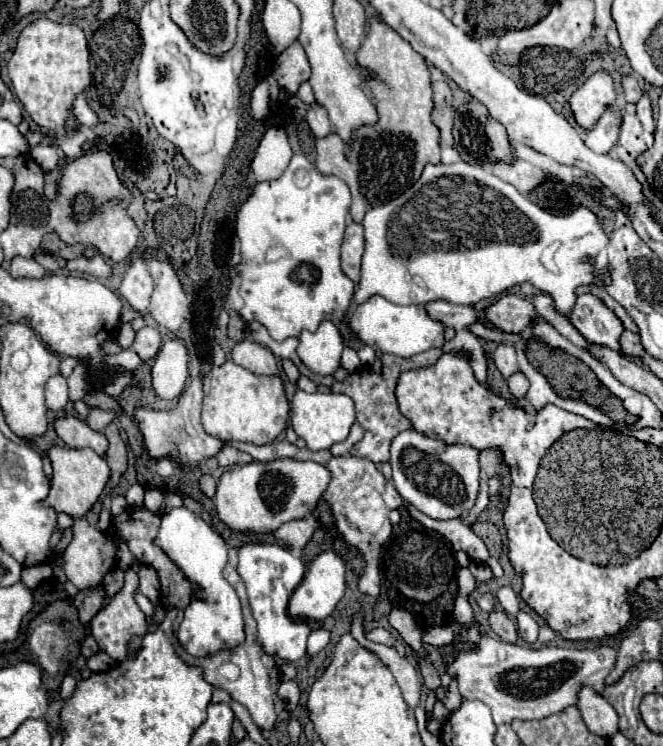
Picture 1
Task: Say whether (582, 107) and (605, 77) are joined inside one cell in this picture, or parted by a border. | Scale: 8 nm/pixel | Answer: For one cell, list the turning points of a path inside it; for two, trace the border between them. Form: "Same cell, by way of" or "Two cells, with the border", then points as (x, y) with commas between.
Same cell, by way of (589, 92)

